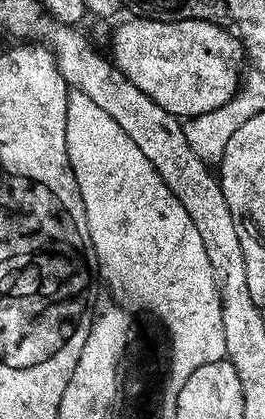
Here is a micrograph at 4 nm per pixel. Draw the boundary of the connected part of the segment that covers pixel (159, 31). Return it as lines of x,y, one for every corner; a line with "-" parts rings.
136,18
137,20
125,20
113,32
113,53
111,59
117,65
128,80
135,82
135,86
139,86
139,90
143,90
143,94
147,94
147,98
151,98
155,102
159,102
159,106
163,106
163,110
167,110
167,114
178,118
192,118
199,114
207,114
211,110
215,110
219,106
223,106
223,102
231,102
233,95
237,93
237,86
241,83
243,75
243,67
241,63
246,63
247,53
238,37
234,35
228,27
220,24
212,24
211,22
203,22
202,20
155,20
152,18

